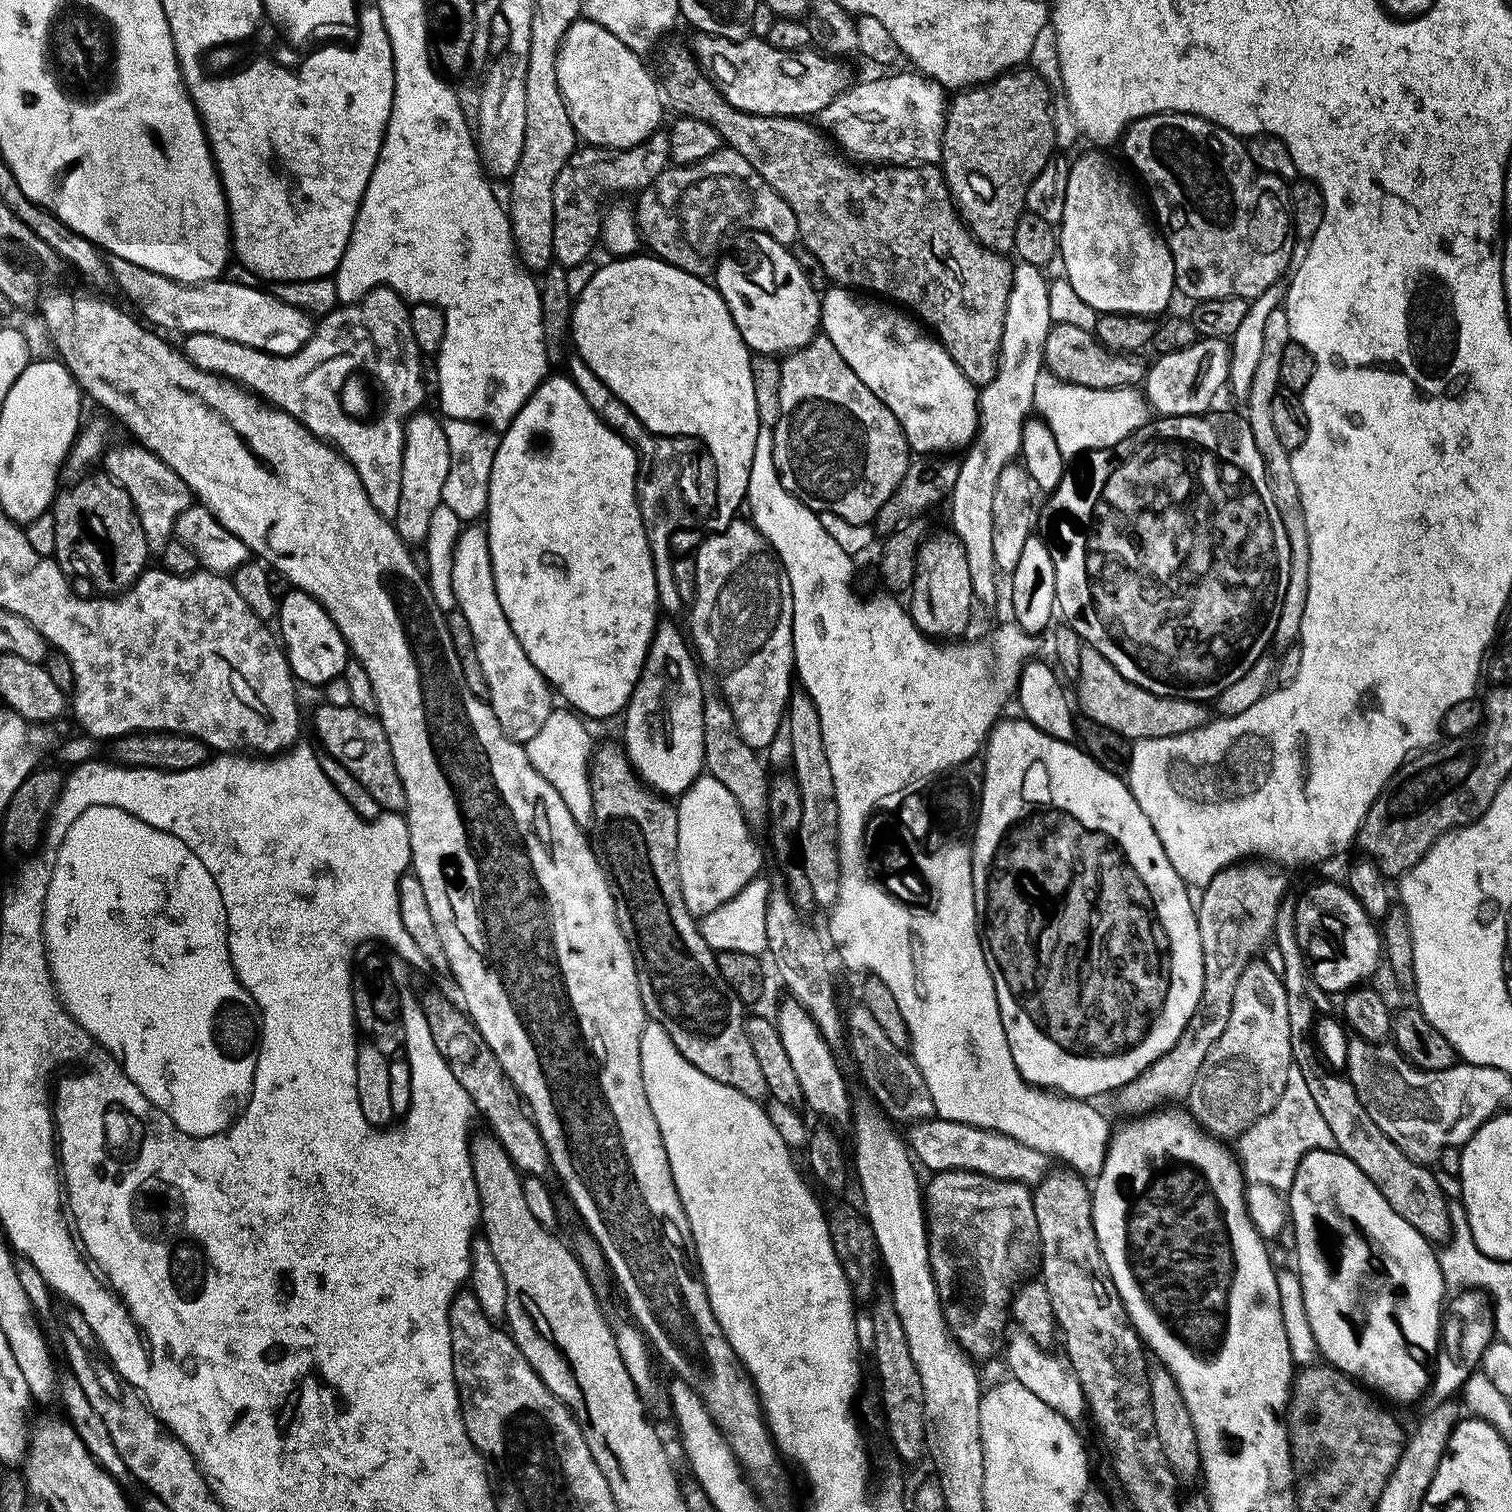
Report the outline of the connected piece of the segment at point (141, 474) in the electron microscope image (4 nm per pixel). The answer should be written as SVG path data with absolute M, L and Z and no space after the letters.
M139 442L124 444L121 448L107 449L103 457L103 471L107 473L118 487L130 494L130 499L141 519L146 538L149 540L151 551L160 554L168 542L176 535L176 523L182 514L186 514L188 508L193 507L194 497L186 482L166 466L148 448Z

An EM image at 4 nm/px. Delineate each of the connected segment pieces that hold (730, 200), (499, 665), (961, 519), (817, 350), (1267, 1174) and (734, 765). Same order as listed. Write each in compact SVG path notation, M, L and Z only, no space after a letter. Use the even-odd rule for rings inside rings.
M731 150L715 152L710 158L691 164L688 168L669 167L649 188L639 193L638 199L638 227L647 251L655 259L664 260L691 276L708 278L715 273L717 261L708 259L727 238L728 232L724 228L736 227L749 232L765 232L770 238L774 238L774 242L785 246L795 245L800 239L798 218L794 218L794 210L790 210L788 203L757 174L754 166L750 166L750 162L742 158L742 154Z
M468 526L463 529L454 550L454 594L456 606L466 622L470 622L470 634L474 634L474 646L478 650L478 662L482 662L482 674L486 674L487 701L511 740L527 745L546 726L546 718L554 711L554 692L548 679L530 662L522 642L514 634L498 602L498 586L494 578L492 555L488 534L483 527Z
M1023 262L1015 265L1012 273L1012 293L1010 294L1010 302L1006 306L1006 326L1004 327L1004 333L1002 334L1002 350L1000 351L1000 369L998 374L994 378L994 382L983 385L982 391L980 392L980 431L976 433L974 443L967 449L966 455L968 457L964 460L964 465L959 465L959 472L956 476L953 486L953 492L950 497L950 505L952 504L952 524L950 524L951 531L955 532L956 537L963 542L966 552L966 562L970 564L970 574L972 575L972 581L974 582L974 594L976 595L977 601L981 605L992 604L996 600L996 578L998 579L998 571L995 564L994 556L994 543L993 543L993 531L994 531L994 519L993 519L993 503L994 494L998 490L998 480L1000 479L1002 472L1007 467L1015 465L1018 457L1021 455L1023 450L1023 428L1024 424L1033 415L1036 407L1036 399L1034 398L1034 390L1038 386L1038 378L1045 375L1046 365L1044 362L1044 350L1046 348L1046 342L1050 338L1052 329L1054 327L1052 319L1050 318L1050 290L1048 285L1050 283L1049 277L1044 277L1045 273L1039 268L1030 266Z
M823 334L817 335L816 339L811 340L806 347L783 357L780 369L782 370L782 418L778 426L772 429L772 433L774 434L774 466L778 466L778 478L782 486L786 486L786 490L794 494L794 498L798 498L798 502L802 502L811 512L838 514L838 518L846 518L846 522L854 526L871 525L879 511L902 486L907 470L914 461L914 453L908 447L908 439L898 418L884 405L882 398L878 398L878 394L874 394L874 390L870 390L870 386L866 386L866 382L862 382L862 378L858 378L854 370L850 370L846 358L838 354L838 346L834 346L834 342L830 342Z
M1294 1090L1286 1092L1275 1109L1265 1116L1261 1116L1254 1126L1248 1128L1239 1139L1238 1160L1245 1181L1249 1185L1268 1185L1280 1188L1283 1184L1283 1189L1291 1189L1298 1166L1309 1153L1331 1152L1337 1149L1334 1134L1326 1127L1321 1128L1322 1122L1319 1117L1312 1116L1302 1124L1302 1117L1307 1112L1315 1113L1316 1108L1314 1102L1309 1098L1302 1103L1294 1092ZM1319 1132L1322 1133L1321 1138L1309 1137L1316 1136Z
M711 674L705 675L702 679L702 690L704 691L704 733L706 734L704 766L707 775L722 782L722 786L726 786L730 794L734 794L738 806L748 818L749 825L756 826L760 819L765 819L768 810L770 772L764 769L766 764L761 753L751 748L742 738L738 724L734 722L734 714L724 700L724 693L720 691L716 677Z

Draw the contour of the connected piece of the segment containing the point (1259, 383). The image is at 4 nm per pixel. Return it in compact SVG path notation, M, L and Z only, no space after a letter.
M1283 307L1275 310L1266 323L1265 350L1262 362L1255 371L1254 382L1246 401L1248 413L1246 419L1254 434L1254 446L1258 446L1258 454L1262 454L1262 462L1266 466L1266 482L1270 486L1270 495L1274 498L1274 507L1282 518L1282 526L1286 530L1286 538L1290 538L1290 586L1286 586L1284 601L1280 604L1280 617L1276 627L1275 647L1288 648L1295 645L1300 638L1302 618L1306 612L1306 598L1310 586L1310 530L1306 530L1306 510L1302 510L1302 494L1298 494L1298 482L1294 482L1294 466L1292 453L1282 446L1274 427L1274 398L1281 395L1282 385L1282 354L1286 354L1289 344L1293 343L1290 334L1290 318Z

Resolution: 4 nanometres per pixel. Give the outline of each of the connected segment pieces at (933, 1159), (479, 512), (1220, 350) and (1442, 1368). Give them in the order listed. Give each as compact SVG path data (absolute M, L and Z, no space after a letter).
M929 1118L910 1127L906 1134L909 1151L922 1168L932 1172L968 1170L992 1178L994 1182L1036 1188L1052 1170L1051 1157L997 1132L939 1118Z
M448 420L444 424L446 442L450 446L450 478L446 478L443 507L454 510L461 522L476 522L488 510L490 474L498 454L500 436L493 429L469 420Z
M1201 339L1189 348L1160 356L1157 364L1149 367L1148 378L1142 385L1151 411L1160 418L1211 413L1212 403L1219 398L1220 391L1224 392L1229 387L1231 352L1232 345L1227 340Z
M1463 1291L1449 1301L1440 1337L1440 1351L1434 1360L1434 1392L1443 1402L1453 1399L1468 1384L1470 1377L1483 1365L1486 1349L1496 1338L1493 1302L1483 1291Z

